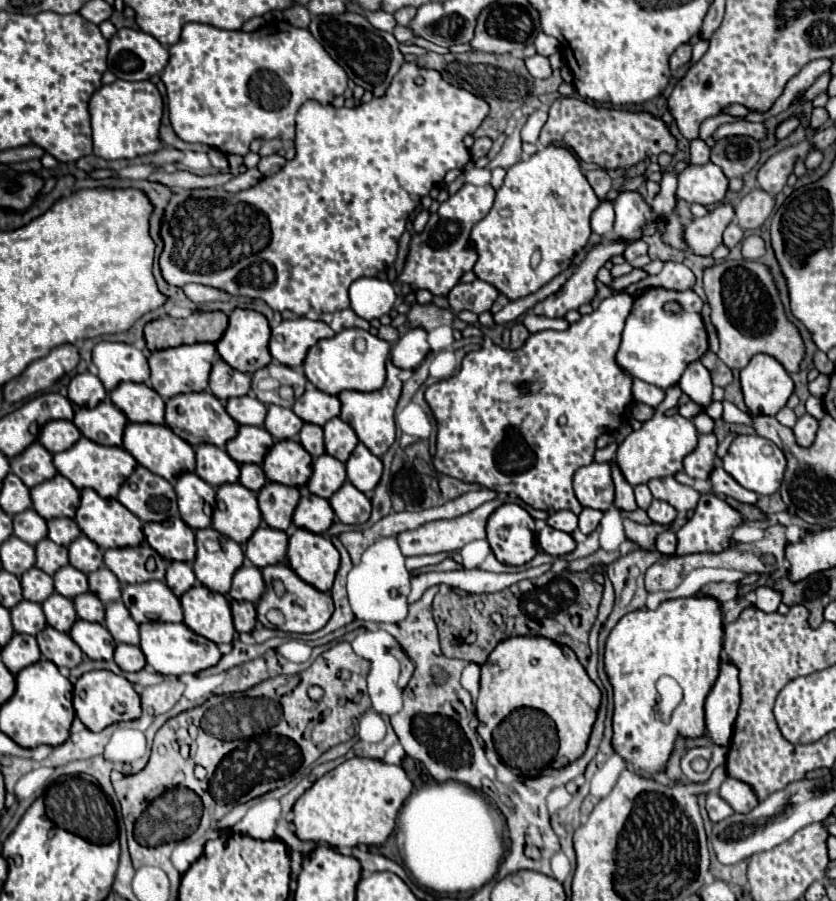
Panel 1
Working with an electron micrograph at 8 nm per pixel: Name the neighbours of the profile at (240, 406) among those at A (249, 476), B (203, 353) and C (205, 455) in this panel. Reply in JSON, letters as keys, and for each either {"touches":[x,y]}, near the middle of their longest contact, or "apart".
{"A":"apart","B":"apart","C":"apart"}

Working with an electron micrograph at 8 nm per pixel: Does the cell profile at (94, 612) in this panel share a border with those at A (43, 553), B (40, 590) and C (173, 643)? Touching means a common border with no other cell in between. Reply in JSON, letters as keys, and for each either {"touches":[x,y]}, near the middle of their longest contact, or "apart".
{"A":"apart","B":"apart","C":"apart"}

